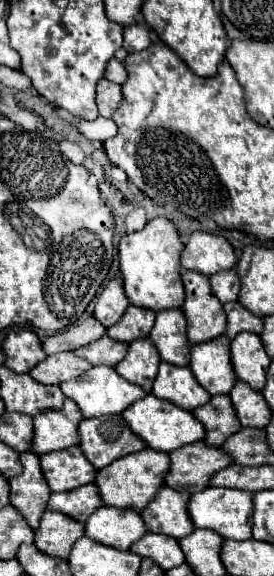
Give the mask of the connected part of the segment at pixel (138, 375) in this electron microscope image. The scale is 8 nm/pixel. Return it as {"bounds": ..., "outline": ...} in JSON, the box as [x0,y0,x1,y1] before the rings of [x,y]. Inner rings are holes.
{"bounds":[115,337,161,391],"outline":[[[145,337],[129,345],[125,359],[115,369],[127,381],[141,385],[145,391],[151,391],[153,381],[155,381],[153,377],[157,375],[159,363],[161,363],[159,351],[153,347],[153,341]]]}

